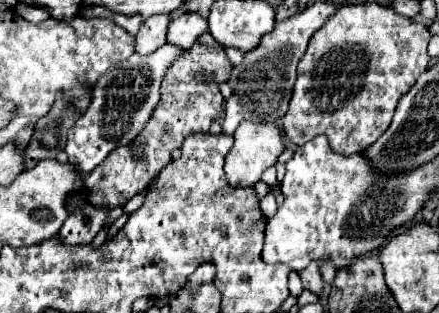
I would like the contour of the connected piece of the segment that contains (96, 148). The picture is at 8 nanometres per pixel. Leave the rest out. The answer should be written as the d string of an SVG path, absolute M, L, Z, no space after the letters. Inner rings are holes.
M165 44L149 56L133 54L127 60L119 62L117 66L109 68L97 80L97 84L93 88L91 106L75 122L77 126L73 126L69 130L67 146L65 146L65 152L69 156L69 164L77 166L77 170L81 170L81 174L87 174L87 172L95 170L105 160L105 156L109 156L115 148L127 146L129 142L133 142L135 136L141 134L141 130L145 128L145 124L153 116L153 110L155 110L155 106L159 102L159 96L161 96L159 88L161 88L161 82L163 82L163 76L167 72L167 68L183 52L185 50L179 48L179 46ZM83 132L89 134L89 140L85 144L77 144L75 134L83 134Z

